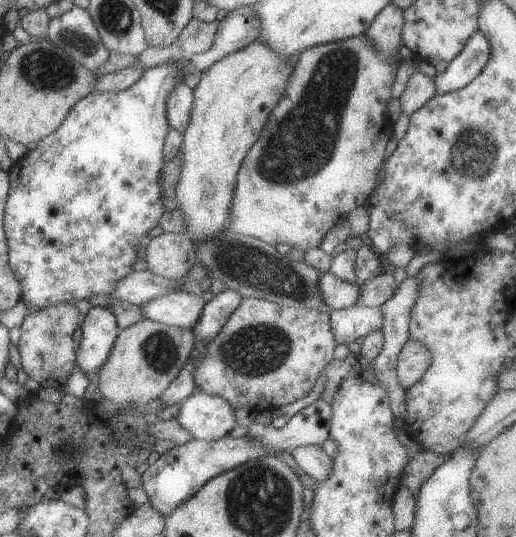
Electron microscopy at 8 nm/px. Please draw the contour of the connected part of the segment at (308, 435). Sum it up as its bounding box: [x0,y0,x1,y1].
[246,398,332,451]

